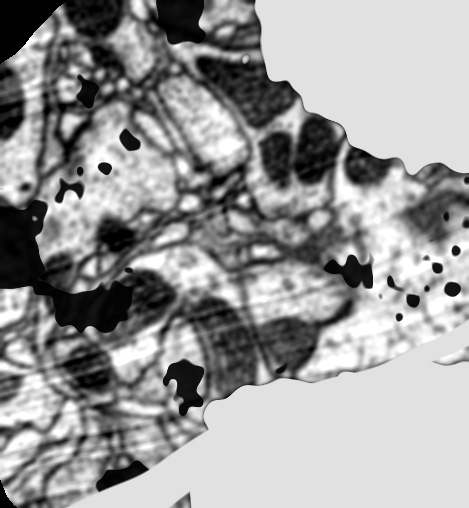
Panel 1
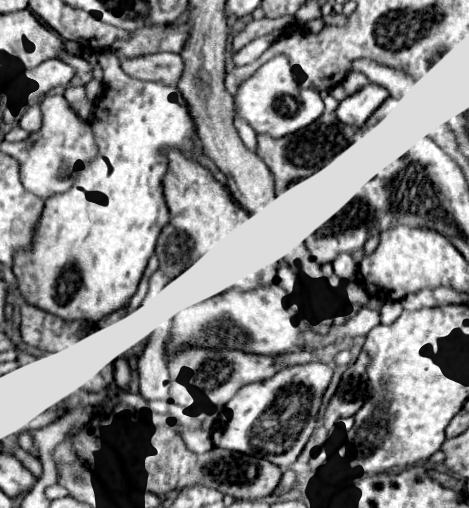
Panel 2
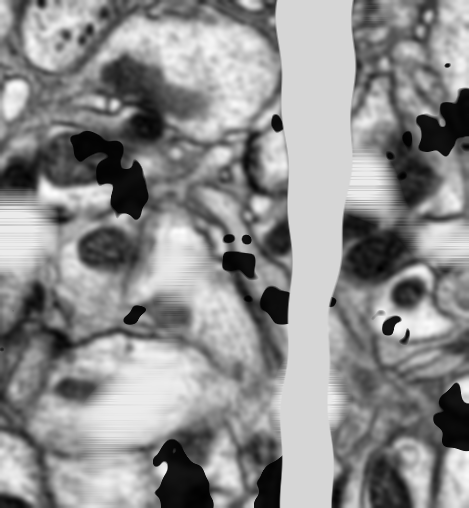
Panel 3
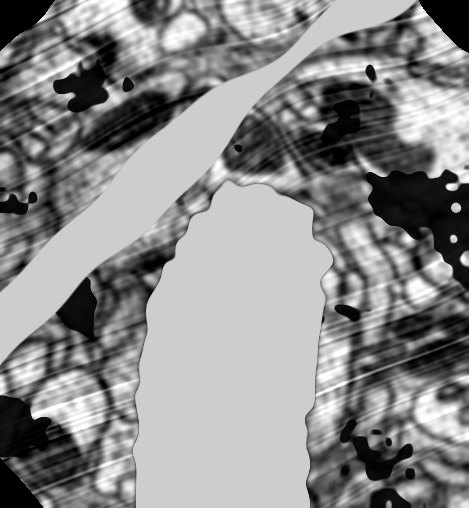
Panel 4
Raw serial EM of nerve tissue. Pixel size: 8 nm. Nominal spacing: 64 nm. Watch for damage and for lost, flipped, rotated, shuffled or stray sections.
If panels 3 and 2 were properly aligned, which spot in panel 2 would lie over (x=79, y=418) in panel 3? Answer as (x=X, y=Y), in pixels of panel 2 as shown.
(x=45, y=266)

